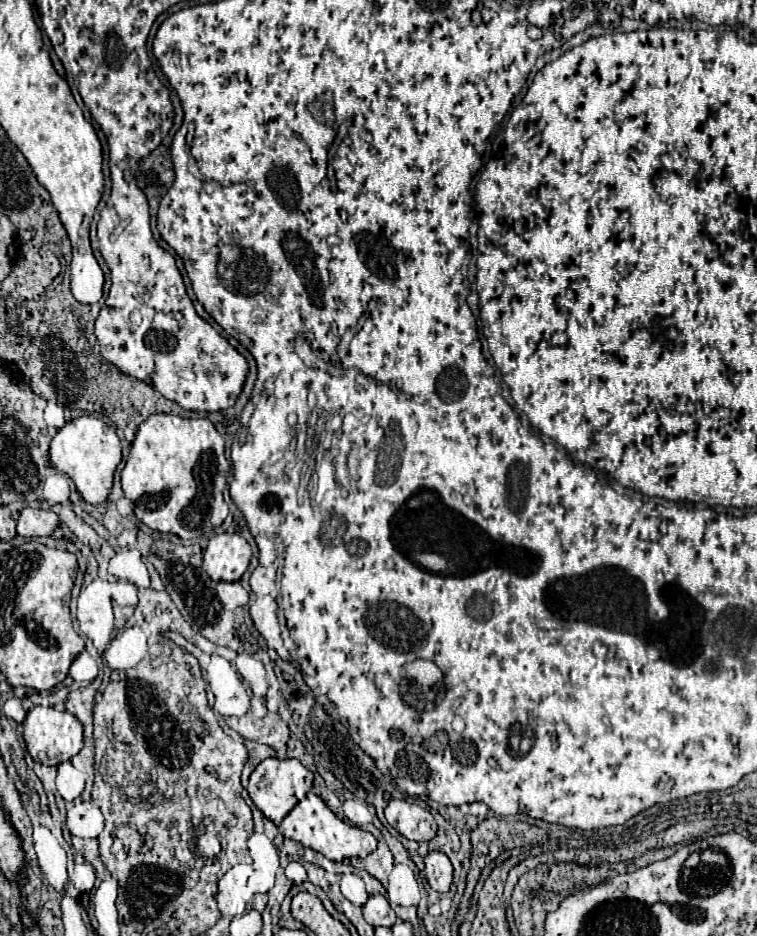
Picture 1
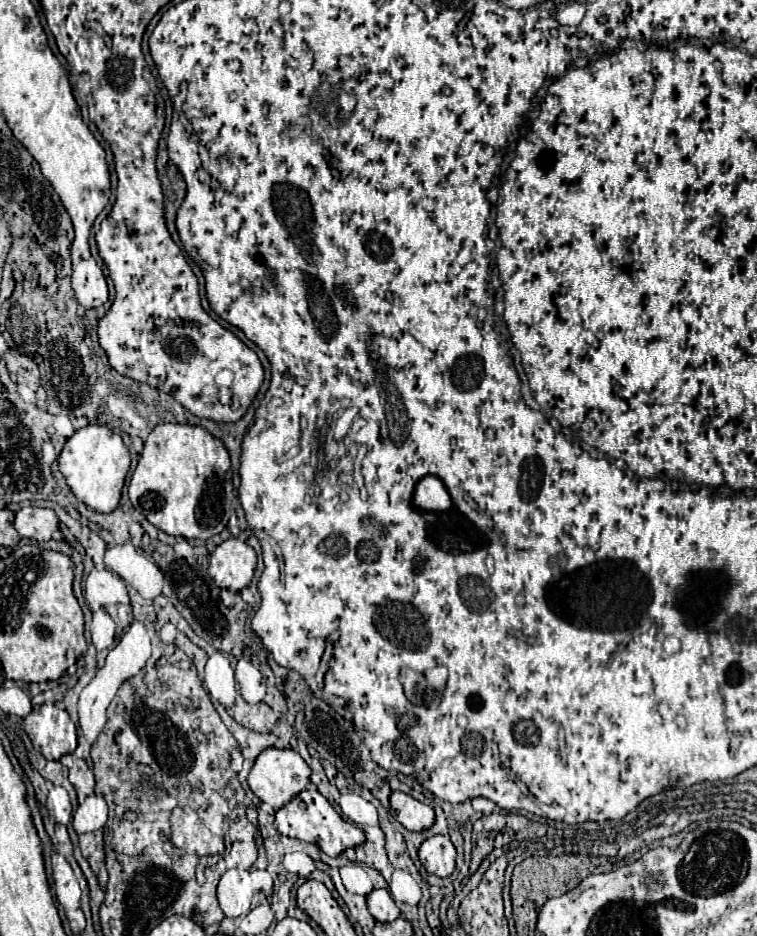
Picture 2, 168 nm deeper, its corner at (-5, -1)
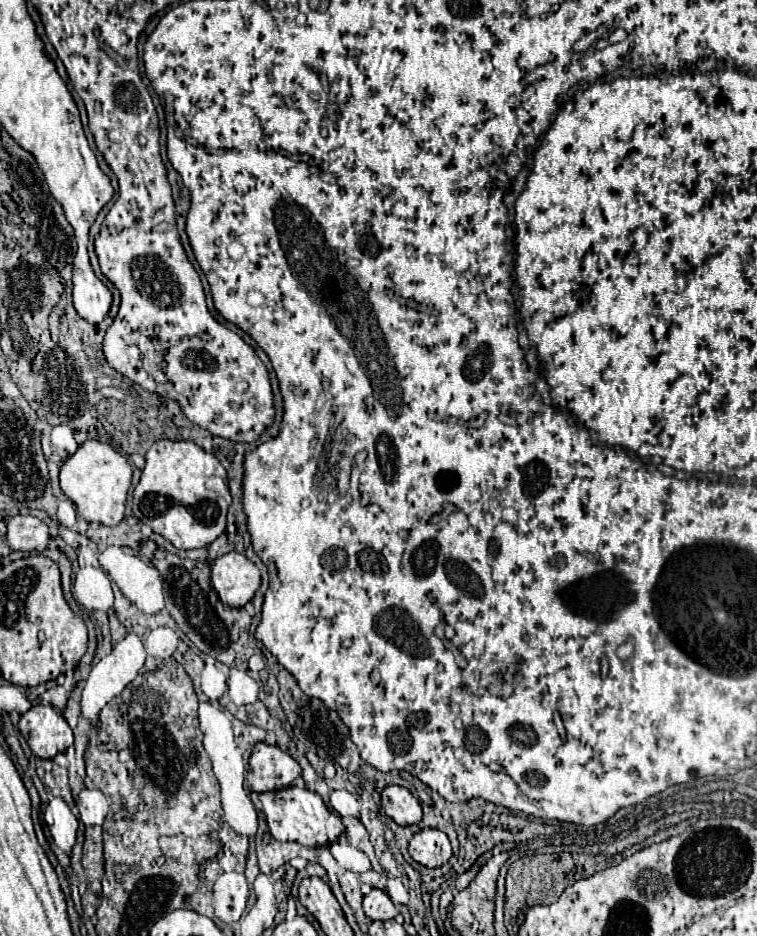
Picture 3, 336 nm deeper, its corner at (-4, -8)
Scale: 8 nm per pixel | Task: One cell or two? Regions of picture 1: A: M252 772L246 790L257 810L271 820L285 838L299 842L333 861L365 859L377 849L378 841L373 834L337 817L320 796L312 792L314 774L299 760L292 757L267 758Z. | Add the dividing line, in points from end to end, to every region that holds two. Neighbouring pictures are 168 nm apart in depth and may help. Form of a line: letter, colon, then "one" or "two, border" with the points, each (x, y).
A: two, border (311, 791), (284, 817), (278, 826)

